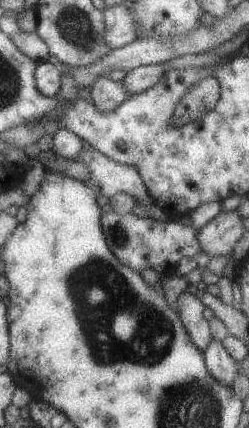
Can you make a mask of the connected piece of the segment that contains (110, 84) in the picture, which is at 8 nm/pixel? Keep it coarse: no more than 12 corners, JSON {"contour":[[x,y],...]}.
{"contour":[[98,77],[86,91],[98,111],[112,111],[126,101],[122,81]]}

